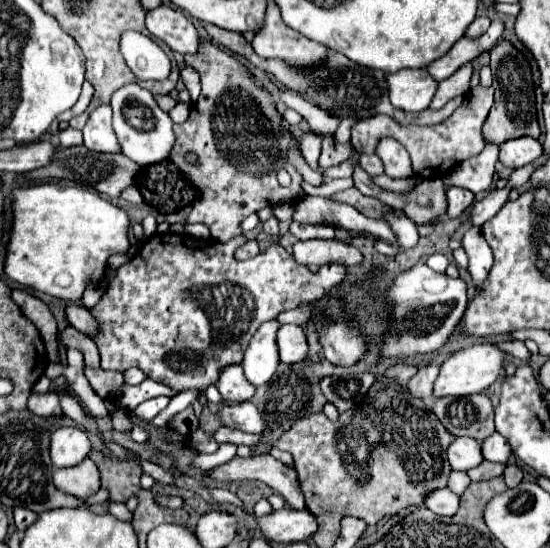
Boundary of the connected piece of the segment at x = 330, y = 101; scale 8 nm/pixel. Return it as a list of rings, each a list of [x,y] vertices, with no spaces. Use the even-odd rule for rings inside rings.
[[[202,23],[202,27],[206,29],[206,33],[210,35],[210,39],[218,45],[224,45],[226,49],[230,49],[232,53],[236,55],[242,55],[246,57],[254,67],[270,73],[278,83],[282,83],[284,87],[290,87],[294,91],[300,91],[302,95],[306,95],[314,105],[326,105],[326,109],[330,109],[334,115],[340,115],[340,117],[350,117],[350,115],[360,115],[362,119],[364,117],[372,117],[376,113],[384,113],[384,115],[390,115],[394,117],[398,123],[402,125],[410,125],[410,123],[420,123],[420,125],[434,125],[434,123],[442,123],[446,121],[448,115],[452,115],[456,111],[456,107],[462,103],[462,97],[454,97],[450,99],[442,109],[438,111],[432,111],[432,109],[426,109],[426,111],[420,111],[416,115],[416,121],[404,121],[406,119],[406,113],[400,111],[400,115],[396,115],[396,109],[392,107],[392,103],[388,101],[388,85],[386,85],[386,73],[382,71],[376,71],[376,69],[370,69],[368,67],[360,67],[356,65],[354,61],[348,61],[348,57],[340,55],[340,53],[330,53],[328,55],[328,63],[320,65],[320,69],[312,69],[312,71],[294,71],[294,69],[288,69],[282,61],[272,61],[272,59],[260,59],[256,57],[254,49],[250,47],[250,43],[240,35],[240,33],[232,33],[232,31],[226,31],[226,29],[218,29],[214,25],[208,25],[208,23]]]

